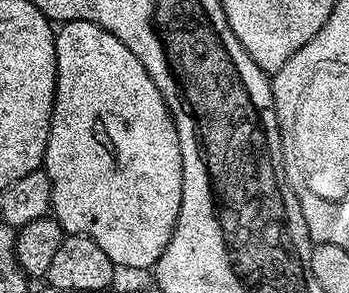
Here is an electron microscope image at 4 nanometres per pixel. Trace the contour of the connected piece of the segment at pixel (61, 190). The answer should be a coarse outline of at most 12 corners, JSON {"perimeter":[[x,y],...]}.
{"perimeter":[[106,29],[56,31],[51,214],[155,268],[178,129]]}

